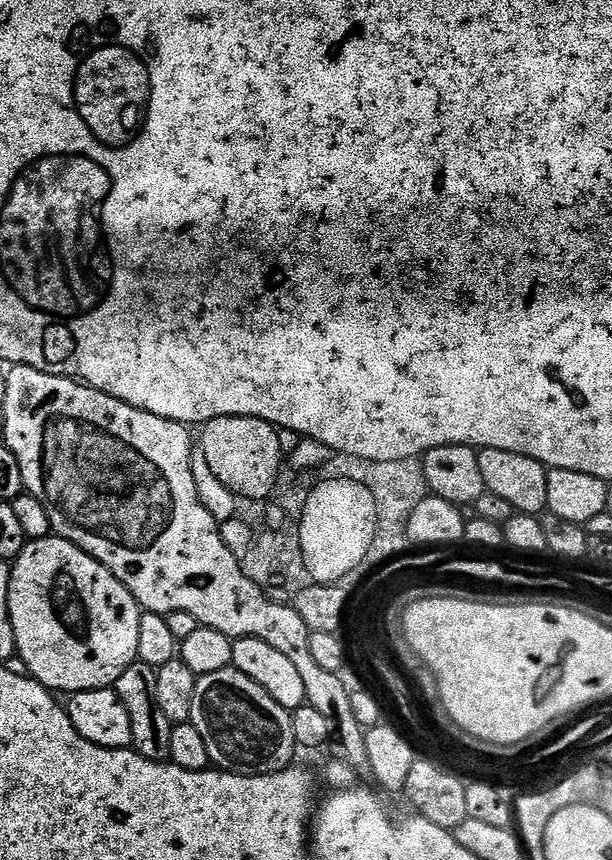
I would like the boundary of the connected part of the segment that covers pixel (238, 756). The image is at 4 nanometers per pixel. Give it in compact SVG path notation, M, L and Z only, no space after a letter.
M234 667L197 676L194 702L190 706L190 723L198 734L202 734L202 739L206 741L206 754L210 754L212 764L222 772L233 772L239 776L265 776L271 772L281 772L293 763L292 755L298 752L292 712L278 706L278 702L274 702L274 698L270 698L270 694L266 694L258 682L246 678L246 674Z

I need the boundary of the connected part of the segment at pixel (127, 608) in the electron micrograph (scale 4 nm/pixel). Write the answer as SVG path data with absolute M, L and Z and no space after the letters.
M49 534L40 540L28 540L10 571L8 613L14 626L16 656L28 667L27 675L33 680L56 694L89 692L112 688L124 671L137 663L141 606L102 562L61 536Z

